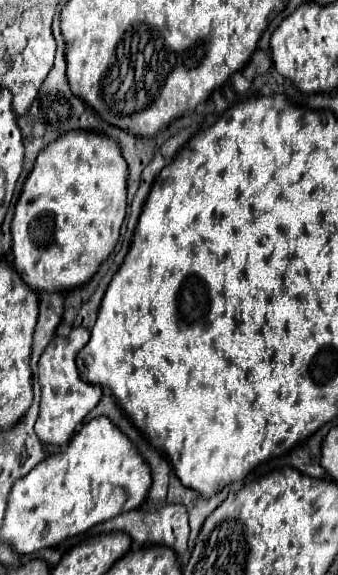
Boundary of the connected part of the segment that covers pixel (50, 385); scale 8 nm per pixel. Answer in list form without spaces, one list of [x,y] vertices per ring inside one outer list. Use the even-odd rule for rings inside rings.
[[[75,327],[67,337],[53,337],[39,359],[39,385],[41,385],[41,409],[35,425],[35,433],[43,443],[49,445],[67,445],[77,429],[77,425],[85,419],[85,415],[101,401],[101,387],[83,383],[79,371],[75,367],[75,357],[81,347],[89,341],[89,333],[85,327]]]

